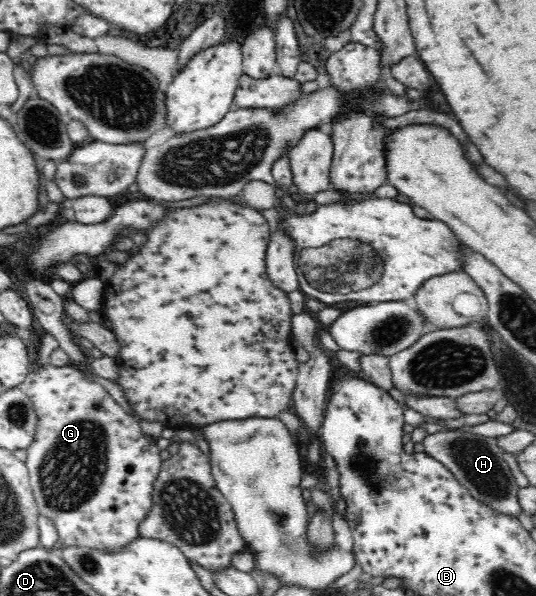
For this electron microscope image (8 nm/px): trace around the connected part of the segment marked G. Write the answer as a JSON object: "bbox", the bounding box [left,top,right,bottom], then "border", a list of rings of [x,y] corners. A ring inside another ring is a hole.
{"bbox":[18,363,163,549],"border":[[[52,363],[40,365],[28,374],[26,380],[18,388],[29,396],[29,399],[34,403],[36,413],[38,413],[38,432],[36,432],[36,438],[34,438],[32,446],[26,450],[27,469],[29,470],[30,484],[39,513],[50,517],[56,523],[56,527],[58,527],[58,535],[60,535],[58,545],[76,544],[100,549],[119,549],[129,540],[140,535],[138,525],[144,520],[152,506],[152,481],[156,478],[158,471],[160,471],[160,464],[163,462],[159,455],[161,448],[157,445],[155,439],[143,431],[137,419],[130,416],[112,398],[112,395],[104,388],[104,385],[90,379],[86,373],[80,371],[80,367],[54,366]]]}

